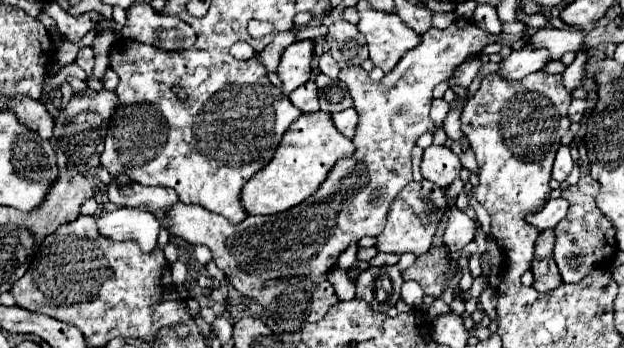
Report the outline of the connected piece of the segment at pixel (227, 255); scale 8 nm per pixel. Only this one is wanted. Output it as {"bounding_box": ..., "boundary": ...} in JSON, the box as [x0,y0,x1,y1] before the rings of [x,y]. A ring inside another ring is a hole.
{"bounding_box":[161,19,497,305],"boundary":[[[455,19],[447,29],[435,29],[431,27],[427,33],[421,35],[421,43],[413,49],[409,49],[401,61],[389,71],[381,81],[373,81],[369,73],[363,67],[347,67],[341,69],[339,79],[347,83],[349,93],[353,97],[353,105],[359,113],[359,125],[357,133],[353,137],[353,143],[357,145],[355,157],[341,159],[325,179],[325,185],[301,205],[295,205],[293,209],[273,215],[273,217],[261,217],[261,215],[249,215],[245,221],[233,225],[225,217],[211,213],[199,205],[185,205],[185,203],[173,203],[163,219],[161,225],[171,233],[177,235],[189,243],[201,243],[207,245],[213,253],[213,259],[221,271],[229,277],[231,285],[243,295],[249,297],[261,305],[269,305],[277,293],[269,287],[279,279],[291,279],[303,273],[309,273],[315,267],[315,259],[319,263],[319,273],[327,273],[335,263],[337,257],[351,245],[357,243],[361,237],[371,235],[377,237],[381,229],[385,227],[385,219],[389,215],[389,207],[395,201],[397,193],[413,181],[411,177],[411,151],[415,147],[415,141],[435,129],[433,119],[429,117],[429,107],[433,101],[433,87],[441,81],[447,81],[453,73],[453,67],[461,65],[467,57],[479,53],[487,43],[497,41],[495,35],[479,29],[469,19]]]}

